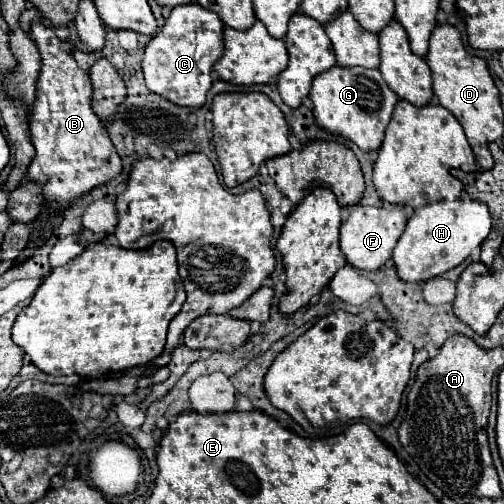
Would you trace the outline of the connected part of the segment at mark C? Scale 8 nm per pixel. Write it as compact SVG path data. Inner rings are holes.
M191 5L173 7L163 29L149 41L143 51L141 69L147 89L175 105L199 109L213 83L213 63L223 55L223 21L213 11Z

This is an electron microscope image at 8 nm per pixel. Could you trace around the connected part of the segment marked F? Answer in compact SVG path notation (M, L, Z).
M383 203L383 207L355 205L351 207L351 211L355 213L349 213L349 219L341 225L341 239L339 239L341 253L345 255L347 265L363 271L377 271L393 255L393 247L399 241L407 223L405 211L401 205L389 205L389 203Z

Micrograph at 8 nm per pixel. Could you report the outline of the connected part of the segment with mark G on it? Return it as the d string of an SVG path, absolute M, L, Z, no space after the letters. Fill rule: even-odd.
M333 67L315 77L309 99L313 101L315 123L331 135L355 143L361 151L379 151L385 137L385 127L399 97L387 87L377 69L363 67Z

